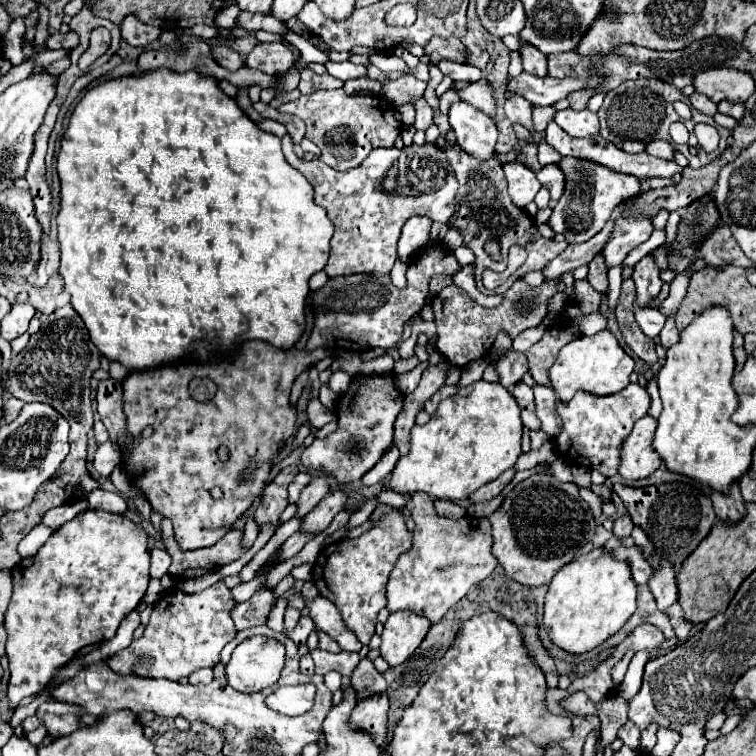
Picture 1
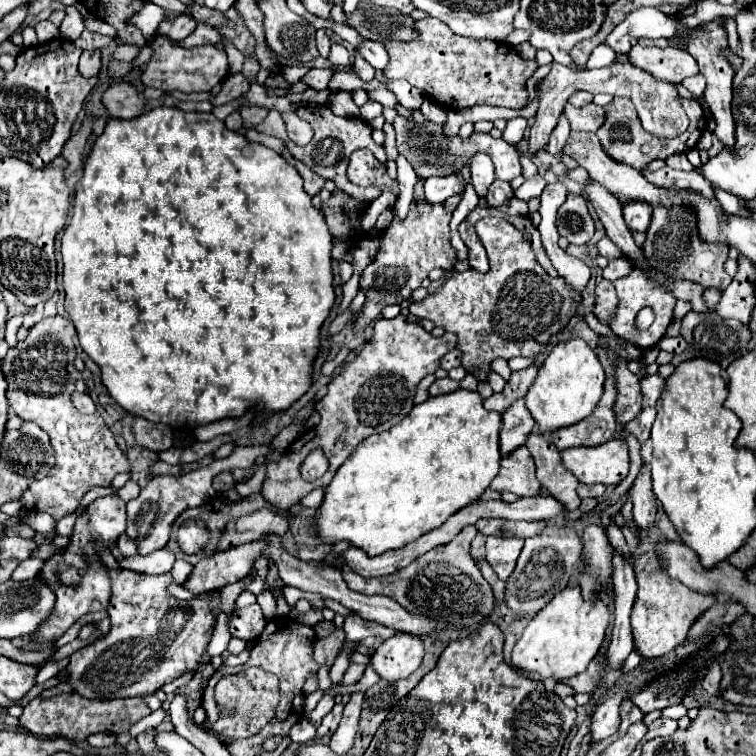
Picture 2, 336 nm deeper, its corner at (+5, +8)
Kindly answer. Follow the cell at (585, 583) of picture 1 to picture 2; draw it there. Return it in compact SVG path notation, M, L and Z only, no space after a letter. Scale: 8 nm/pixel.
M570 583L538 615L530 619L522 637L514 645L512 665L522 669L524 673L540 675L540 681L566 681L568 677L582 673L588 667L588 663L596 657L604 641L608 621L608 605L602 599L584 601L580 587L576 583Z

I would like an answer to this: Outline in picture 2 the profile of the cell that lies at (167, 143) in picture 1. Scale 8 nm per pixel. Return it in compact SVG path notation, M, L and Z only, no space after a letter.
M158 107L150 113L144 113L136 119L130 121L122 121L122 119L110 119L104 133L96 139L90 157L84 165L84 173L82 179L76 185L76 197L74 197L74 211L72 211L72 225L66 227L64 237L62 237L62 259L64 259L64 291L66 291L66 311L70 321L76 327L78 333L78 341L80 347L84 349L84 353L100 367L102 373L102 383L108 389L110 397L126 411L138 417L144 417L148 421L154 423L166 423L166 425L188 425L188 427L196 427L196 425L208 425L212 421L220 421L220 419L240 419L246 413L260 417L264 413L282 413L288 411L312 385L312 369L314 369L314 361L320 353L320 329L322 323L326 321L326 317L330 315L330 309L336 301L336 293L334 293L334 273L332 273L332 237L328 231L328 225L324 221L324 215L320 211L316 211L312 207L310 195L302 189L302 177L300 173L276 151L260 145L260 143L250 143L244 139L244 135L228 131L224 127L222 121L218 121L212 113L184 113L180 109L170 109L170 107Z

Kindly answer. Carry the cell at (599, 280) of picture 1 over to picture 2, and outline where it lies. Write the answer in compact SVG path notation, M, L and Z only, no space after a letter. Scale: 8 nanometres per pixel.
M618 359L616 365L616 387L618 399L614 405L618 423L630 423L642 411L642 391L640 391L640 377L626 369L626 361Z

